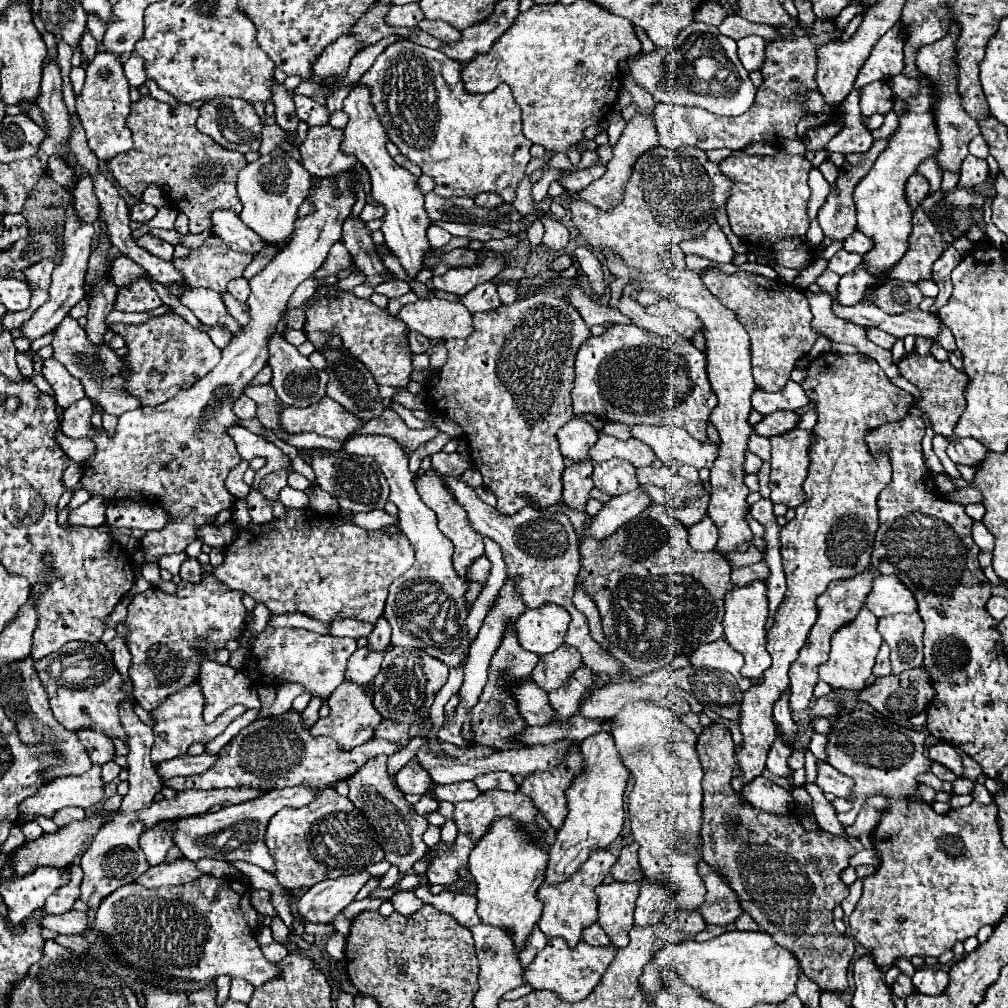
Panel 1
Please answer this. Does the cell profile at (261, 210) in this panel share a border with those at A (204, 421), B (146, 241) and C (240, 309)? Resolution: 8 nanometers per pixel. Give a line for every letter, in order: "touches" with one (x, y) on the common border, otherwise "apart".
A: touches (292, 232)
B: apart
C: apart

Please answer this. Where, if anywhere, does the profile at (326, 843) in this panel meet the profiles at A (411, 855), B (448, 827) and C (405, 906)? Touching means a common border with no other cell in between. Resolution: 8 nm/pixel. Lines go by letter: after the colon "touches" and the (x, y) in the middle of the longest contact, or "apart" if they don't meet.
A: touches (369, 823)
B: apart
C: apart

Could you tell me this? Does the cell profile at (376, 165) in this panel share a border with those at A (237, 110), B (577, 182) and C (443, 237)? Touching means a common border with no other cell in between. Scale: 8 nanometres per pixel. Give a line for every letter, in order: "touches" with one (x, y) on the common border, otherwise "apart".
A: apart
B: apart
C: touches (427, 236)

